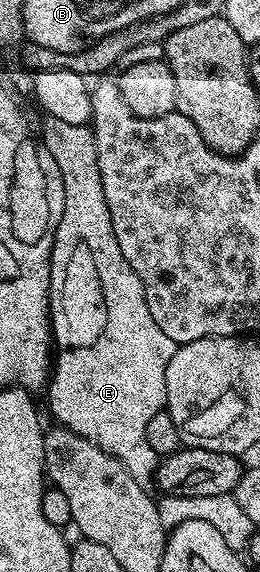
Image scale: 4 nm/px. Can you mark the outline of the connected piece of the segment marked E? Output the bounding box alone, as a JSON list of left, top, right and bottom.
[43,120,178,486]

